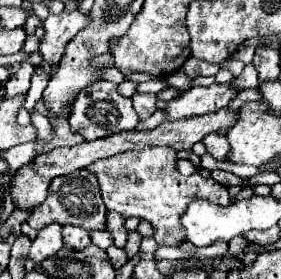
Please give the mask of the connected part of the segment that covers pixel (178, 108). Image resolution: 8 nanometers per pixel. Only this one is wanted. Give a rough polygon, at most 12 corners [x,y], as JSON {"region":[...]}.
{"region":[[230,84],[194,86],[170,100],[162,122],[204,116],[236,98]]}

